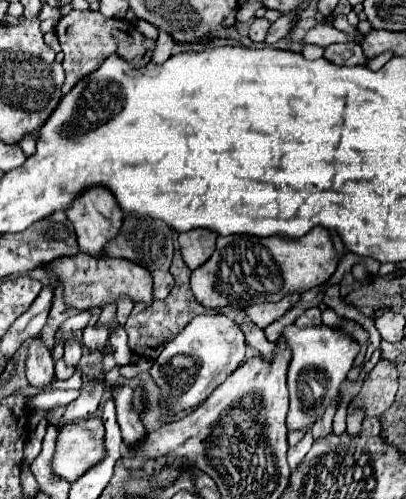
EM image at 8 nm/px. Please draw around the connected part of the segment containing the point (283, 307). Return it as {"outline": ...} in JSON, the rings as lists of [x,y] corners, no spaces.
{"outline":[[[286,295],[284,299],[280,299],[278,303],[260,303],[260,305],[248,305],[244,307],[246,315],[260,327],[268,327],[272,321],[276,321],[278,317],[282,317],[292,305],[298,303],[300,297],[294,297],[294,295]]]}

